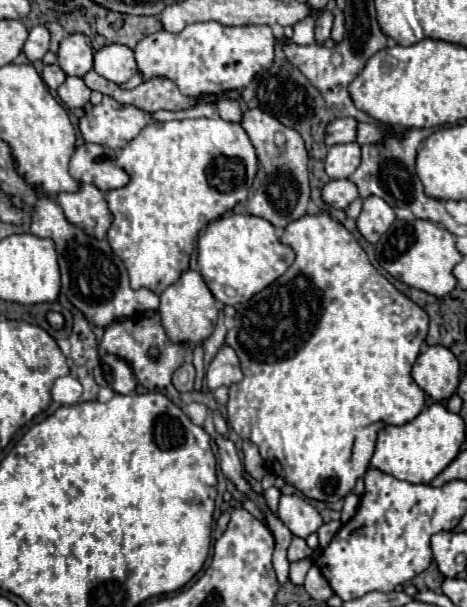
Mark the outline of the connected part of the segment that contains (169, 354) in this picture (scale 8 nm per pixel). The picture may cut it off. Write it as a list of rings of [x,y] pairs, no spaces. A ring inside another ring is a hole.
[[[145,311],[145,313],[139,313],[139,315],[133,315],[133,317],[125,319],[121,323],[109,325],[105,329],[105,335],[103,335],[103,341],[101,341],[99,349],[125,359],[131,365],[137,381],[143,387],[147,387],[149,391],[159,391],[159,389],[167,387],[171,383],[171,377],[173,377],[175,369],[187,357],[187,347],[185,345],[175,345],[167,339],[157,311]]]

